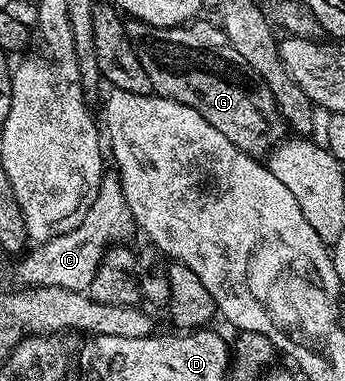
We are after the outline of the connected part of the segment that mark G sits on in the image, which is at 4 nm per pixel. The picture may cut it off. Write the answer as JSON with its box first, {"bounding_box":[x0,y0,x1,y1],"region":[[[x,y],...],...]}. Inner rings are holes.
{"bounding_box":[126,18,277,157],"region":[[[131,18],[126,21],[127,36],[131,40],[145,74],[149,74],[151,91],[156,96],[164,96],[173,102],[181,102],[185,106],[193,106],[209,126],[217,126],[233,146],[237,146],[242,152],[248,152],[250,156],[262,157],[268,151],[267,144],[267,120],[276,119],[277,109],[269,86],[248,66],[233,50],[229,38],[223,33],[218,23],[199,18],[194,22],[178,24],[172,28],[158,28],[152,24],[146,24],[140,20]]]}

